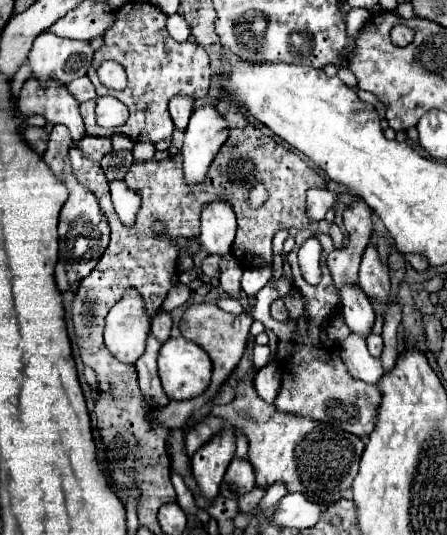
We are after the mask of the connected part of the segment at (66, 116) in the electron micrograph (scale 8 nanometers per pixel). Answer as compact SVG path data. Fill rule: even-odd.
M29 78L21 88L17 108L23 116L39 114L51 124L67 126L73 142L79 142L85 136L83 120L79 116L79 102L63 84L49 82L49 86L41 88L35 78Z

